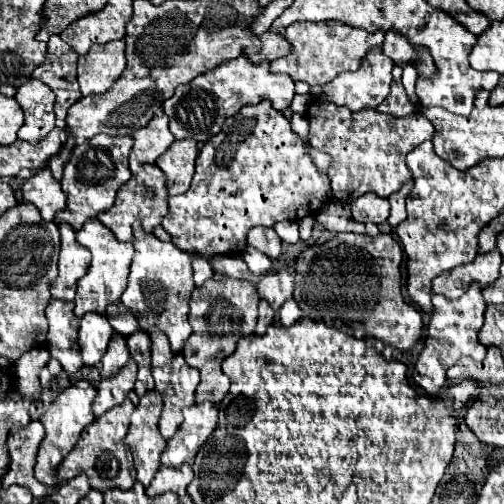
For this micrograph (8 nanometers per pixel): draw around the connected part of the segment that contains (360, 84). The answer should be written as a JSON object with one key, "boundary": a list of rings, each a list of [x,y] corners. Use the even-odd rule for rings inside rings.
{"boundary":[[[373,47],[361,59],[361,67],[357,71],[341,73],[329,85],[321,87],[321,95],[323,95],[325,101],[331,101],[335,105],[345,105],[345,107],[349,107],[353,111],[363,109],[363,107],[377,107],[389,95],[389,85],[393,81],[391,69],[393,69],[393,61],[383,53],[381,47]]]}

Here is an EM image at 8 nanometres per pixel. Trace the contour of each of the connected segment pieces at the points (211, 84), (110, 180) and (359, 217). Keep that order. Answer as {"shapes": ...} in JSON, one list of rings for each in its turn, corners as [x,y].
{"shapes":[[[[237,57],[237,61],[227,61],[225,65],[219,65],[201,77],[195,77],[191,83],[179,85],[175,89],[175,95],[163,103],[163,111],[169,117],[169,129],[175,139],[189,137],[205,143],[209,137],[219,133],[227,117],[233,117],[245,105],[257,105],[259,101],[269,99],[277,111],[283,111],[291,105],[293,97],[295,83],[291,77],[285,77],[285,73],[271,73],[267,61],[253,65],[251,61]]],[[[97,135],[89,141],[79,143],[73,149],[71,159],[67,161],[63,177],[61,177],[61,187],[67,195],[67,207],[61,213],[57,213],[57,217],[55,217],[57,225],[69,223],[75,231],[79,231],[87,219],[97,217],[97,213],[101,213],[113,205],[117,189],[131,177],[129,163],[127,163],[131,145],[133,145],[133,139],[129,135],[125,135],[125,137]]],[[[367,193],[351,203],[351,217],[359,223],[385,223],[389,217],[389,201]]]]}

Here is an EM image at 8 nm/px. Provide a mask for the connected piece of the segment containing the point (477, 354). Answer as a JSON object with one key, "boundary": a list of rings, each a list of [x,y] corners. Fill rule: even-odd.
{"boundary":[[[471,285],[467,293],[459,299],[447,299],[441,295],[433,295],[433,315],[427,325],[427,339],[421,355],[417,357],[415,369],[413,369],[413,381],[421,389],[425,389],[427,395],[437,395],[439,389],[445,385],[447,369],[465,355],[471,355],[475,361],[483,361],[487,349],[477,341],[477,333],[483,325],[483,313],[485,313],[485,301],[481,295],[479,285]]]}

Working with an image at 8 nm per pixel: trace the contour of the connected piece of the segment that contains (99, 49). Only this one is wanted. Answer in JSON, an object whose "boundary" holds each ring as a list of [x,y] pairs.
{"boundary":[[[109,41],[105,45],[93,45],[89,53],[79,57],[77,79],[81,93],[95,95],[105,93],[125,69],[125,41]]]}

